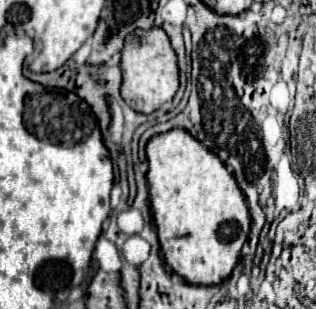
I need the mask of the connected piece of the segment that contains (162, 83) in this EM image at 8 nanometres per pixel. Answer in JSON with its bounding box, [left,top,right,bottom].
[121,28,179,114]

